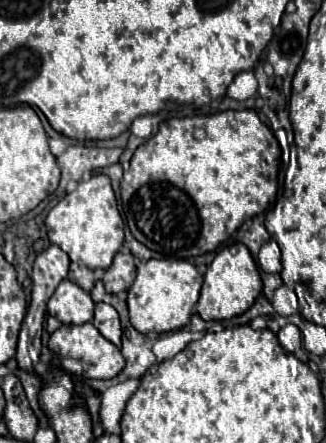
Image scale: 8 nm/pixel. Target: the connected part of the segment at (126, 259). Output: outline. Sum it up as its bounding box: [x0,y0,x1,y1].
[103,250,135,294]

